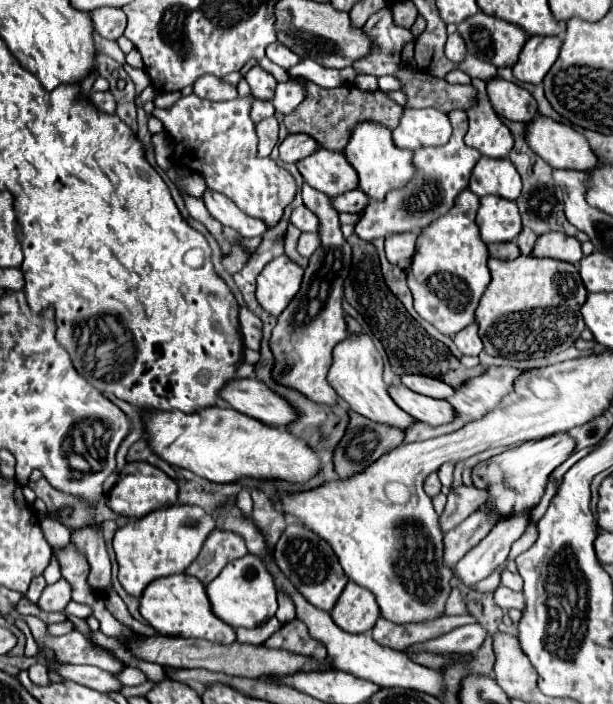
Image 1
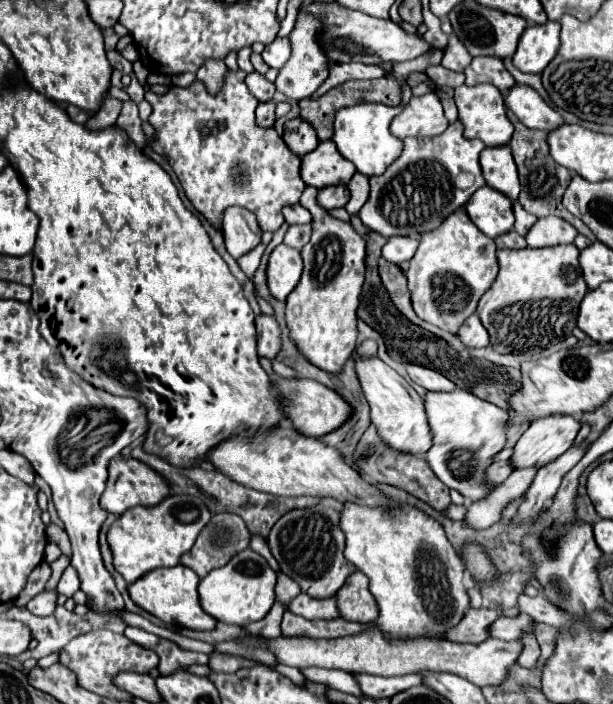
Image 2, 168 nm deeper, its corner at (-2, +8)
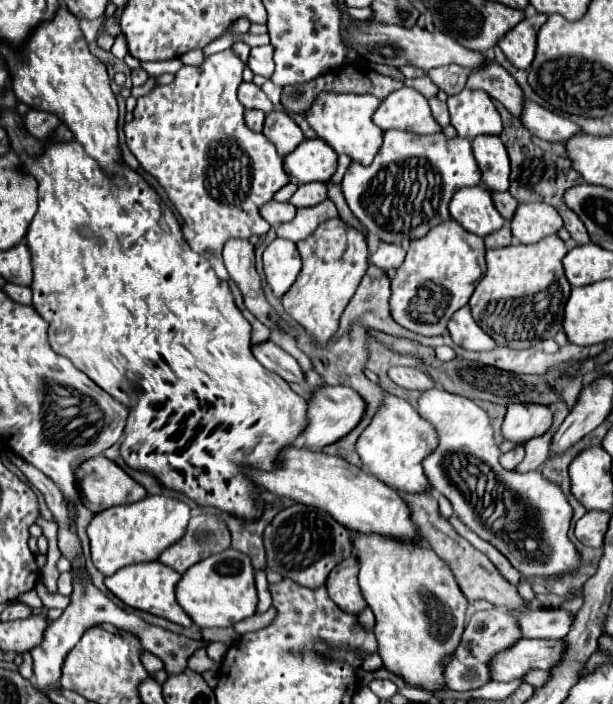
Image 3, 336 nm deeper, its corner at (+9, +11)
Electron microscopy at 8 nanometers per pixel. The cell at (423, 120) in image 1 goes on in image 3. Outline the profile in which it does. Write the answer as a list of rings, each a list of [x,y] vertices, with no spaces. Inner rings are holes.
[[[401,87],[385,97],[373,115],[373,123],[381,129],[405,129],[421,135],[441,131],[431,115],[427,99],[409,87]]]

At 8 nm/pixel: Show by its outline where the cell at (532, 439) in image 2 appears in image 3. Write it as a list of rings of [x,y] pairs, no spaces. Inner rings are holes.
[[[509,403],[501,433],[509,441],[529,441],[551,427],[551,411],[537,403]]]

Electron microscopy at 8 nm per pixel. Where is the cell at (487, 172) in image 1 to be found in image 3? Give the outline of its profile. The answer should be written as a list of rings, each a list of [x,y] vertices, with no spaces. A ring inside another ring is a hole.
[[[481,135],[473,139],[473,155],[483,173],[483,185],[489,191],[509,189],[509,157],[499,135]]]

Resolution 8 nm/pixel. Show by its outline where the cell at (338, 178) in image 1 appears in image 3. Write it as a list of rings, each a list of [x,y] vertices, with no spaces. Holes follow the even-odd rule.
[[[305,139],[299,143],[299,147],[293,153],[283,157],[283,167],[285,167],[285,173],[289,175],[291,183],[295,183],[295,185],[303,185],[303,183],[311,183],[311,181],[327,183],[337,169],[337,153],[329,145],[325,145],[323,139]]]

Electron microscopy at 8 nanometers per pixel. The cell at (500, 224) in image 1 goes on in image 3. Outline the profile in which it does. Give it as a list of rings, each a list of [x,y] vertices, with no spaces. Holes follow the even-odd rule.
[[[481,185],[459,189],[453,195],[449,213],[451,219],[455,219],[465,231],[477,237],[485,237],[505,225],[503,215],[491,201],[491,193]]]

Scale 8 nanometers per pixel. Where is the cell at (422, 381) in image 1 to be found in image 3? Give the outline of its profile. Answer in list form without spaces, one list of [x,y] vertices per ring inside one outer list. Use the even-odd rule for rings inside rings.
[[[391,367],[389,377],[405,389],[427,391],[433,387],[433,381],[425,373],[421,373],[419,369],[411,369],[411,367]]]

